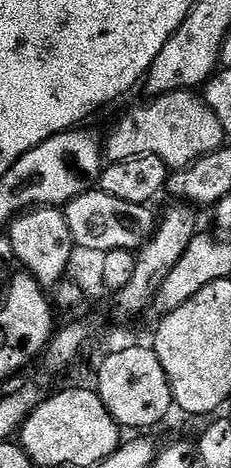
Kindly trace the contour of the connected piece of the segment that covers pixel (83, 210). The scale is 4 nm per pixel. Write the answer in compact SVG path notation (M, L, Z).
M88 188L78 194L65 207L72 243L83 250L130 250L138 251L144 242L150 239L156 225L156 215L150 214L147 206L129 204L125 200L117 200L117 196L109 196L98 188Z

